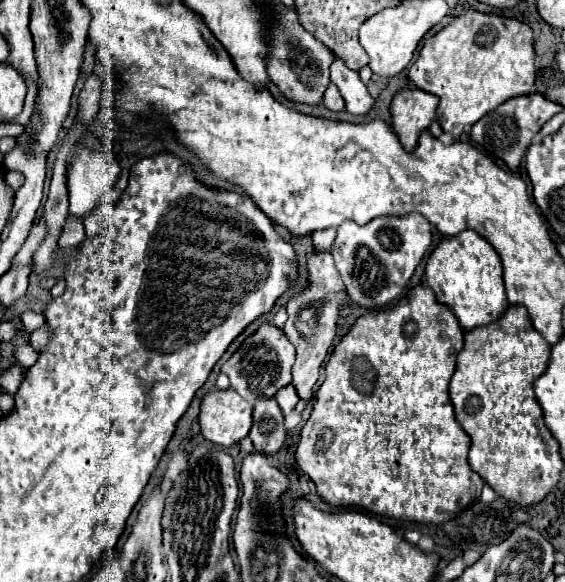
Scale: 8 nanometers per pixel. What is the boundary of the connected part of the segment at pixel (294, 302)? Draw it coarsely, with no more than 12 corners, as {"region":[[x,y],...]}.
{"region":[[332,252],[306,254],[308,286],[286,304],[292,384],[312,398],[350,302]]}

